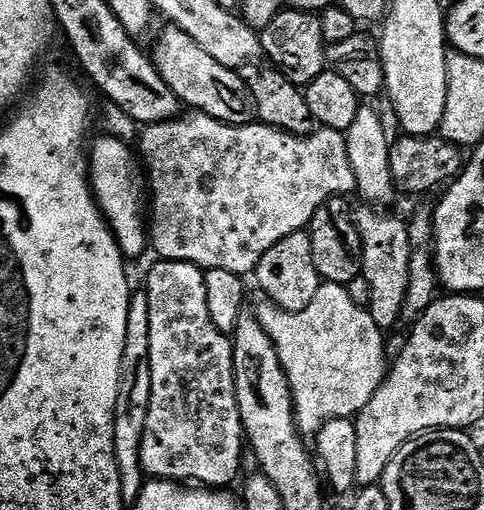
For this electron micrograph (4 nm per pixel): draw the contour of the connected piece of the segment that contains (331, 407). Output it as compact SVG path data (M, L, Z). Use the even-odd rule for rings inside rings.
M328 282L320 285L315 299L301 311L288 312L270 308L271 310L263 310L257 314L257 321L271 338L279 362L283 365L283 373L287 376L287 385L291 387L298 429L304 435L308 434L307 436L322 430L323 425L331 418L354 419L379 391L379 385L389 373L389 358L387 362L387 354L383 351L384 331L376 315L370 309L362 310L351 299L349 291L351 290L346 285Z

